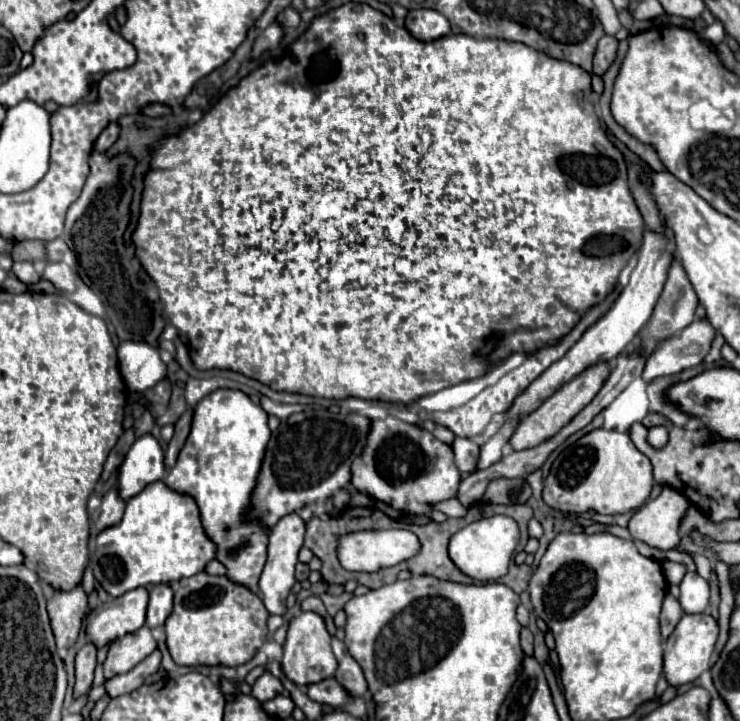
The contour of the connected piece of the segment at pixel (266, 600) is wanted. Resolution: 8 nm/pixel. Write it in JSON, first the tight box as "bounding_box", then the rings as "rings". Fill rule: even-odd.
{"bounding_box":[259,512,305,616],"rings":[[[291,512],[287,516],[283,516],[271,530],[269,558],[267,558],[267,564],[263,568],[261,580],[259,580],[263,604],[271,614],[283,616],[287,612],[285,600],[287,600],[287,594],[291,592],[293,584],[295,584],[295,564],[297,564],[297,554],[299,554],[299,550],[303,546],[303,536],[305,536],[305,522],[297,512]]]}

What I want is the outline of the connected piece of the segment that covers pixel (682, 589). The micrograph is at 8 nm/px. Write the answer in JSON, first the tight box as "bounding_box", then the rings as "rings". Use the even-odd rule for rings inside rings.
{"bounding_box":[679,572,709,614],"rings":[[[687,572],[679,586],[679,604],[685,614],[701,614],[709,604],[709,584],[697,572]]]}

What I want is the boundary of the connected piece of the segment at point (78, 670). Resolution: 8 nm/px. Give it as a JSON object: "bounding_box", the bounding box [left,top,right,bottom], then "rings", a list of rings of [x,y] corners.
{"bounding_box":[75,642,97,698],"rings":[[[87,642],[79,652],[77,652],[77,660],[75,660],[75,698],[85,694],[91,688],[93,682],[93,670],[97,664],[97,648],[95,644]]]}

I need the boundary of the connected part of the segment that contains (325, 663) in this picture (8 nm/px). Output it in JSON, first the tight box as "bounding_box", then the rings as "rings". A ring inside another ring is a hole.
{"bounding_box":[283,612,337,686],"rings":[[[303,612],[297,618],[289,622],[287,628],[287,640],[283,646],[283,672],[285,676],[295,682],[297,686],[309,686],[315,682],[321,682],[325,678],[331,678],[335,674],[337,660],[333,656],[331,648],[332,636],[329,636],[325,622],[315,612]]]}

